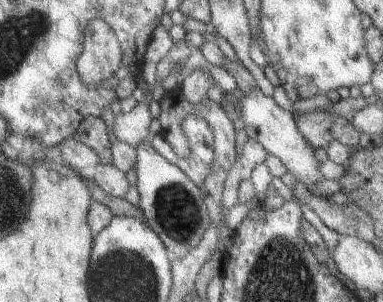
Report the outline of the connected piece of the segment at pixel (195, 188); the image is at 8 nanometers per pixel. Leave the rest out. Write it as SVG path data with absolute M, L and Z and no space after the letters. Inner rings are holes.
M150 138L136 147L139 154L136 168L141 194L139 204L150 226L165 240L174 258L183 259L204 240L206 231L213 225L210 209L201 186L158 152L152 140Z

